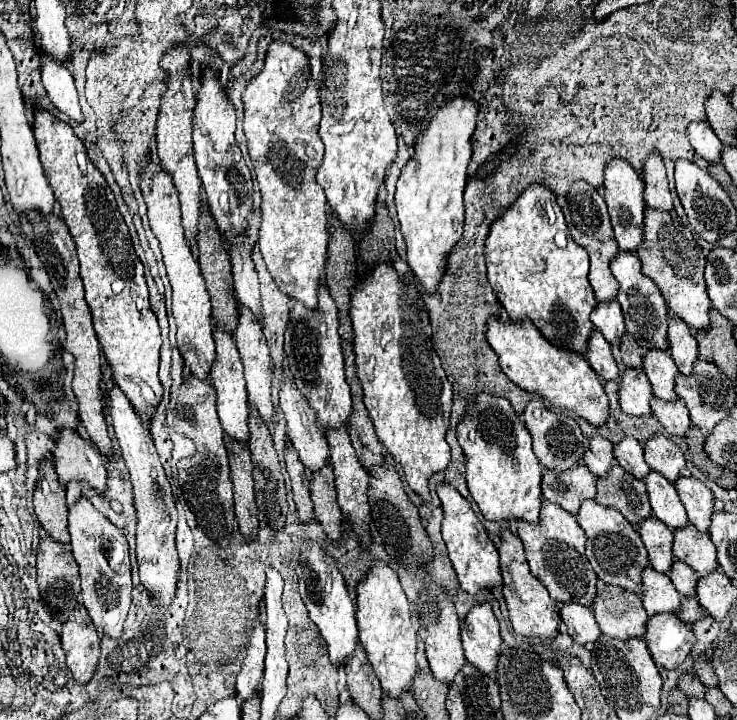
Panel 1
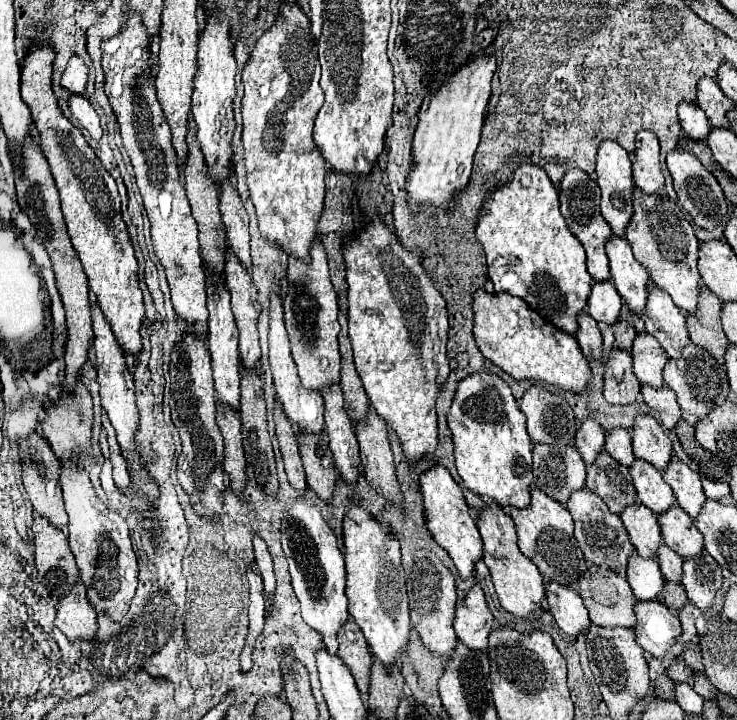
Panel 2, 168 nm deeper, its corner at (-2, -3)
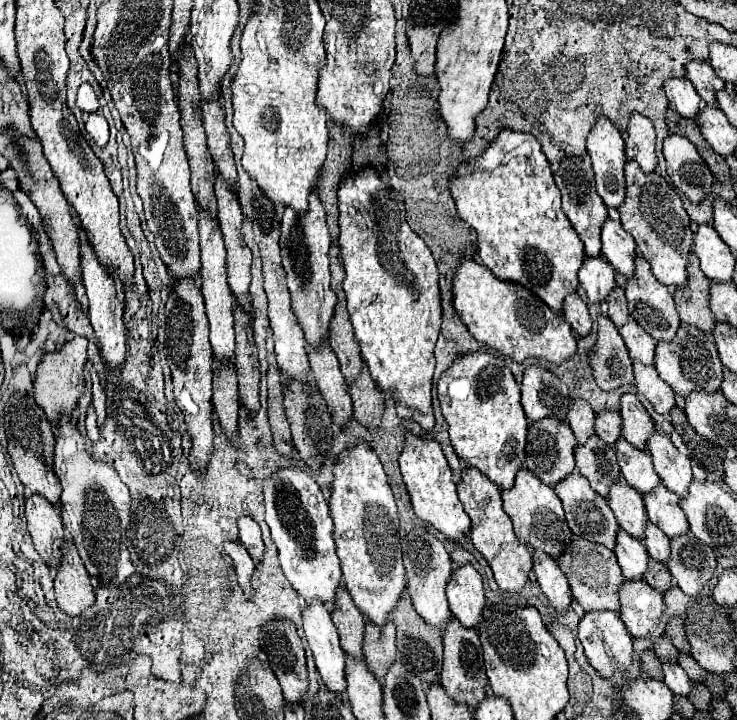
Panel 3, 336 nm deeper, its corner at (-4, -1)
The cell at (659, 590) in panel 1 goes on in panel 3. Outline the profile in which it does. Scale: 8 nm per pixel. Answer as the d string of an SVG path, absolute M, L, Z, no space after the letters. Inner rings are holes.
M618 531L616 537L616 557L622 567L622 573L626 579L632 581L642 581L646 571L648 571L648 551L642 545L642 541L630 537L626 531Z

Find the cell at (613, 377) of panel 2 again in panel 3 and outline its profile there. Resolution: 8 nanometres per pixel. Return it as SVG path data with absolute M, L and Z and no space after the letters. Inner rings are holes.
M608 317L598 319L598 341L590 351L590 363L602 391L634 383L632 361L624 347L624 339Z

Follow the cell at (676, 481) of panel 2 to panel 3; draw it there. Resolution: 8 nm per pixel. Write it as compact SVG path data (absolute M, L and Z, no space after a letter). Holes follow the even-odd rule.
M654 433L648 439L648 451L654 459L654 469L660 475L662 483L672 489L678 497L688 495L688 487L692 483L690 459L682 455L666 433Z

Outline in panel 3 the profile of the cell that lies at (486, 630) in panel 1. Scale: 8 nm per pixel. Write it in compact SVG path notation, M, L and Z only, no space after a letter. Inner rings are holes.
M464 565L454 569L452 579L446 587L446 597L450 603L452 615L468 629L476 629L484 611L484 589L482 577L472 565Z

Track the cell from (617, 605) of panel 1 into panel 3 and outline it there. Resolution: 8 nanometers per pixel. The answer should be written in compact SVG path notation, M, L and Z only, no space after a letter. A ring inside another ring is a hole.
M572 535L572 543L564 551L564 555L558 559L558 565L568 577L574 599L582 605L582 609L586 613L592 613L592 611L620 613L618 595L620 595L620 587L624 585L624 575L620 571L614 551L610 551L598 543L590 543L582 537Z

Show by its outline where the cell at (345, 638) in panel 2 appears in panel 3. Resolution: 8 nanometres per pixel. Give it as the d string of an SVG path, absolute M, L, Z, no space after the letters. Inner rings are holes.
M344 587L338 589L338 597L332 611L332 621L340 635L340 645L348 657L362 659L362 641L364 641L364 627L366 621L362 613L354 607L352 597Z

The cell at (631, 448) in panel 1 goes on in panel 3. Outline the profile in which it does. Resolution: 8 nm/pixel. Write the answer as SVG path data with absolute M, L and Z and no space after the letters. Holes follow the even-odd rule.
M602 411L596 415L596 435L614 445L622 437L622 427L620 427L620 413L616 411Z

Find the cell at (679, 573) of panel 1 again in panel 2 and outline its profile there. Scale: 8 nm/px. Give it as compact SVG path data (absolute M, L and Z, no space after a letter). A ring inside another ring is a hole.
M662 543L656 551L658 555L658 563L660 563L660 571L668 581L680 581L682 577L682 557L672 551L666 543Z

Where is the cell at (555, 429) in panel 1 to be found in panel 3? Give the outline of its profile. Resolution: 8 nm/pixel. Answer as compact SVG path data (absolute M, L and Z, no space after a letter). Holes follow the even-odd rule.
M536 365L524 371L522 407L528 421L540 421L544 417L566 421L570 403L572 401L568 397L568 387L560 383L554 373Z

